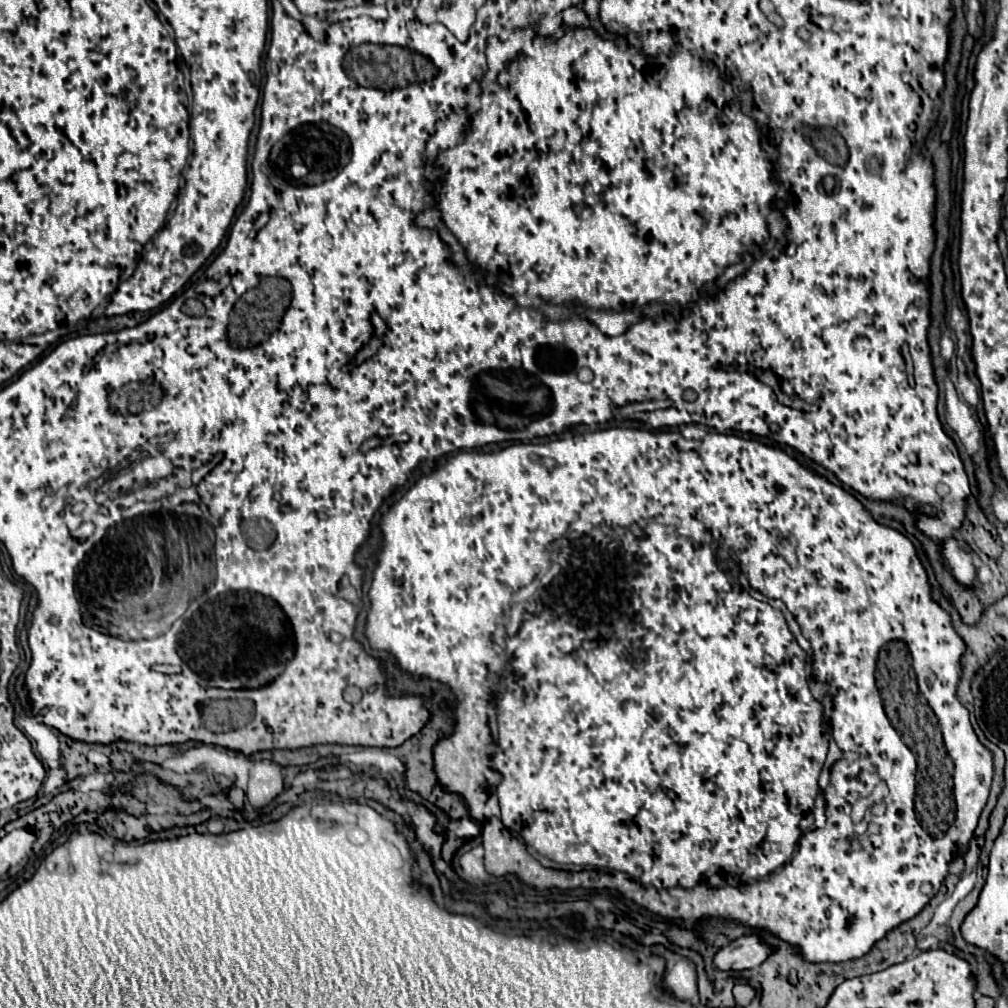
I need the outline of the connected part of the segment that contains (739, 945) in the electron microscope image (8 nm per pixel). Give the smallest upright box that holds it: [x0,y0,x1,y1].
[714,935,770,971]

